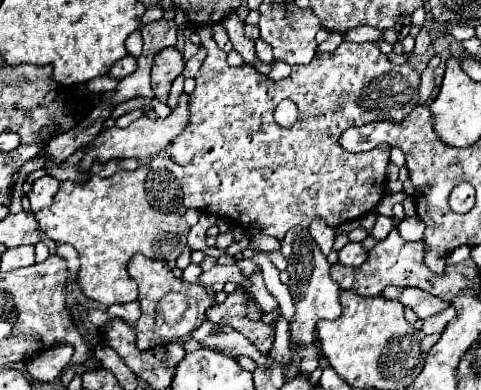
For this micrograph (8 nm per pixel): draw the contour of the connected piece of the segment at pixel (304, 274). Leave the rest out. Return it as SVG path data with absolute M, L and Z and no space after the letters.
M304 226L290 228L282 240L282 254L288 260L286 272L290 274L290 294L296 304L296 316L290 322L290 334L292 334L292 340L298 344L298 356L302 358L300 370L304 374L310 374L312 370L318 368L318 354L312 346L312 340L314 340L312 332L320 318L334 320L340 316L342 312L338 302L340 290L338 290L338 282L330 278L330 262L326 260L322 250L318 250L318 244L314 242L314 238L310 238L308 228Z

